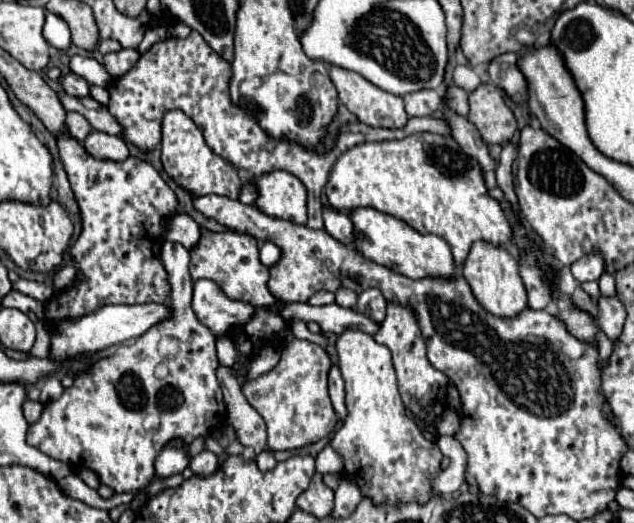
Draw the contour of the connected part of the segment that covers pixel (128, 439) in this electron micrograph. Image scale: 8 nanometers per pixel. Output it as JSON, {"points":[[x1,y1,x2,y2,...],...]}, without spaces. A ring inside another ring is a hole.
{"points":[[165,241,165,243,161,245,159,259,161,259,161,263,163,263,163,267,165,267,165,271,167,271,167,283,169,283,169,287,171,287,171,293,169,293,169,311,171,311,171,315,169,315,167,319,163,319,161,323,153,325,151,329,147,329,147,331,145,331,141,337,137,337,133,343,129,343,129,345,119,345,111,355,105,355,105,357,97,359,97,361,89,367,89,371,81,371,81,373,77,373,77,375,75,375,75,383,73,383,71,387,63,389,63,395,61,395,59,399,55,399,53,403,47,403,47,405,45,405,45,409,43,409,39,421,33,423,33,425,29,425,29,433,27,433,27,443,29,443,29,445,37,447,39,451,43,451,45,455,49,455,51,459,57,459,57,461,69,463,69,465,73,465,73,467,87,467,87,469,95,471,95,473,99,475,101,483,107,485,107,487,111,487,115,493,127,493,127,491,129,491,129,493,137,493,137,491,145,489,145,487,151,483,151,479,153,479,153,463,155,463,155,457,161,453,161,449,163,449,171,439,193,441,193,439,197,439,197,437,211,435,217,427,221,427,221,423,223,423,223,415,227,415,227,407,225,407,225,401,223,401,221,385,219,385,219,381,217,381,217,377,215,377,215,369,217,369,215,335,213,335,213,333,211,333,211,331,209,331,209,329,207,329,207,327,205,327,205,325,203,325,203,323,193,315,193,309,191,309,193,279,191,279,191,275,189,275,189,251,187,251,181,243],[163,335,177,337,179,343,181,343,181,351,179,351,179,355,173,357,173,359,169,359,169,361,165,361,165,359,159,355,159,351,157,351,157,343,159,343,159,339,161,339],[159,363,165,363,167,369,169,369,169,375,167,375,165,379,157,379,155,373,153,373,153,371,155,371,155,365,159,365],[151,413,153,413,153,415,159,415,159,427,157,427,157,420,147,418,147,415,151,415]]}

